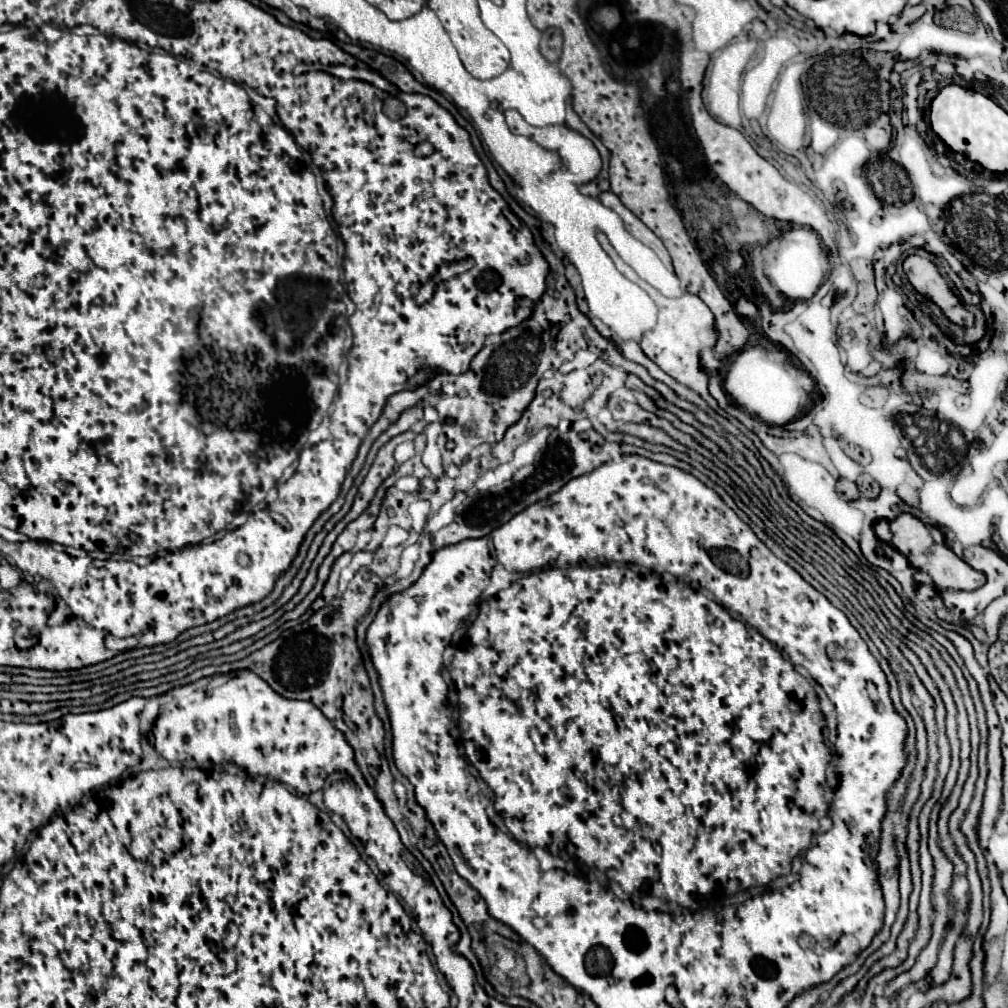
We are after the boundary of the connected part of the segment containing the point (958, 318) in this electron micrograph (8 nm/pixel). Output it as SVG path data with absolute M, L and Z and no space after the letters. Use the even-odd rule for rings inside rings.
M910 255L904 259L904 273L910 281L910 285L930 301L934 301L948 321L956 323L958 327L972 327L974 315L964 309L964 305L958 301L958 297L948 289L944 279L940 277L936 265L924 257Z

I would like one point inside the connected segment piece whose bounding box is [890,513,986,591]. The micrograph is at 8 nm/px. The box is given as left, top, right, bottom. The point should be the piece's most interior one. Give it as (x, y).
(910, 537)

